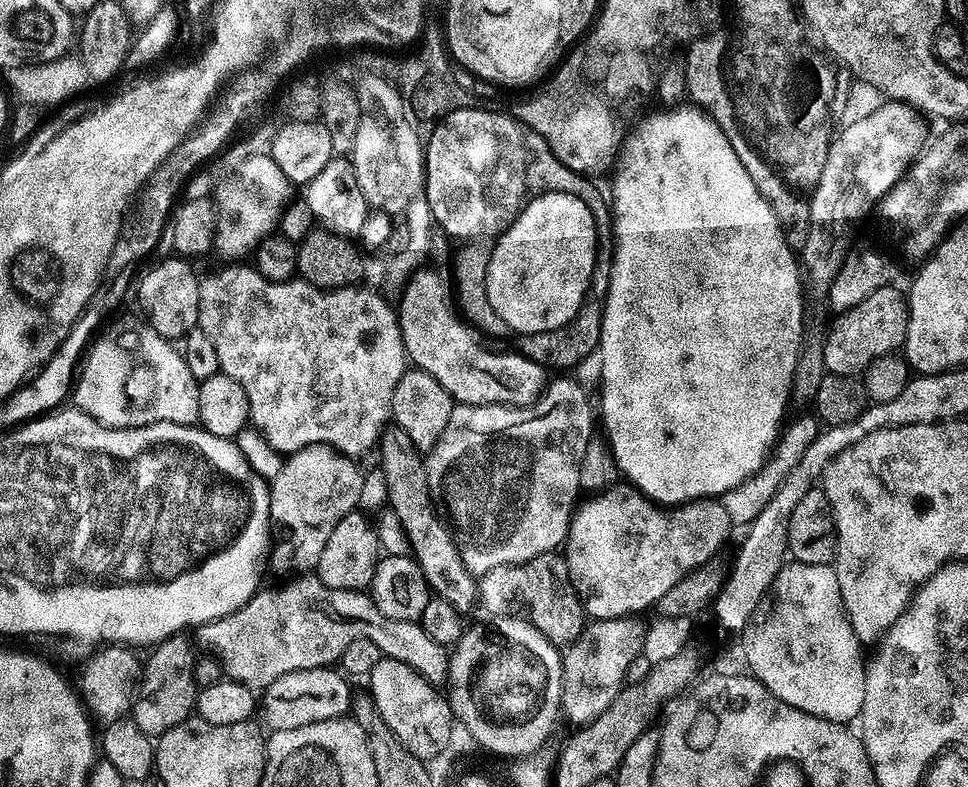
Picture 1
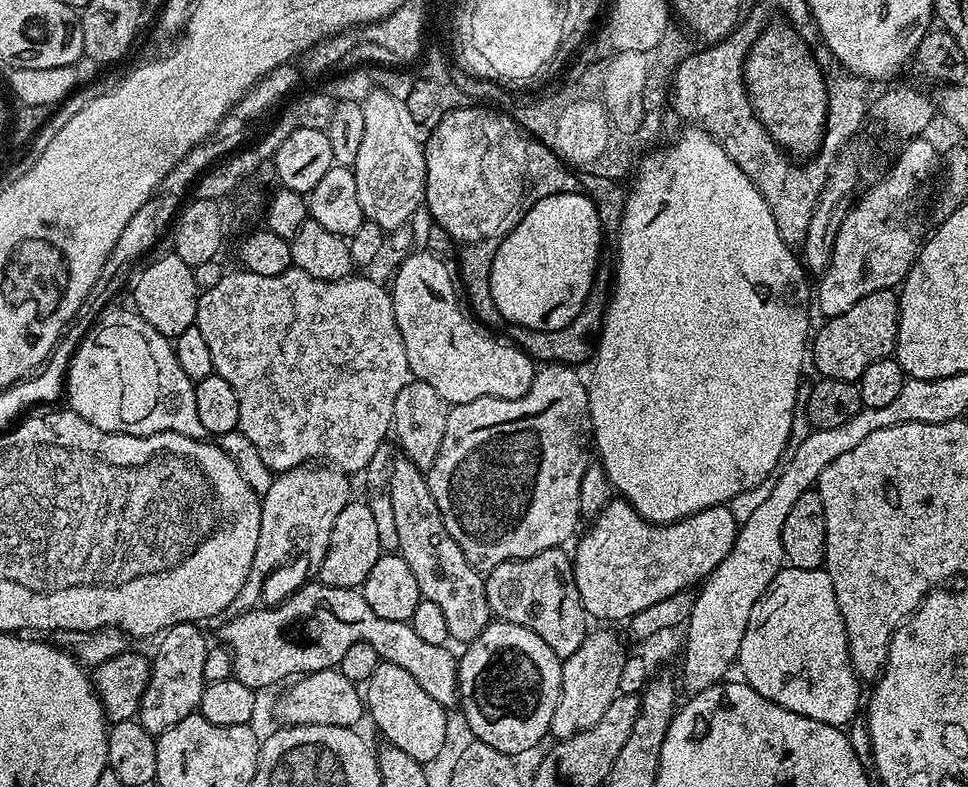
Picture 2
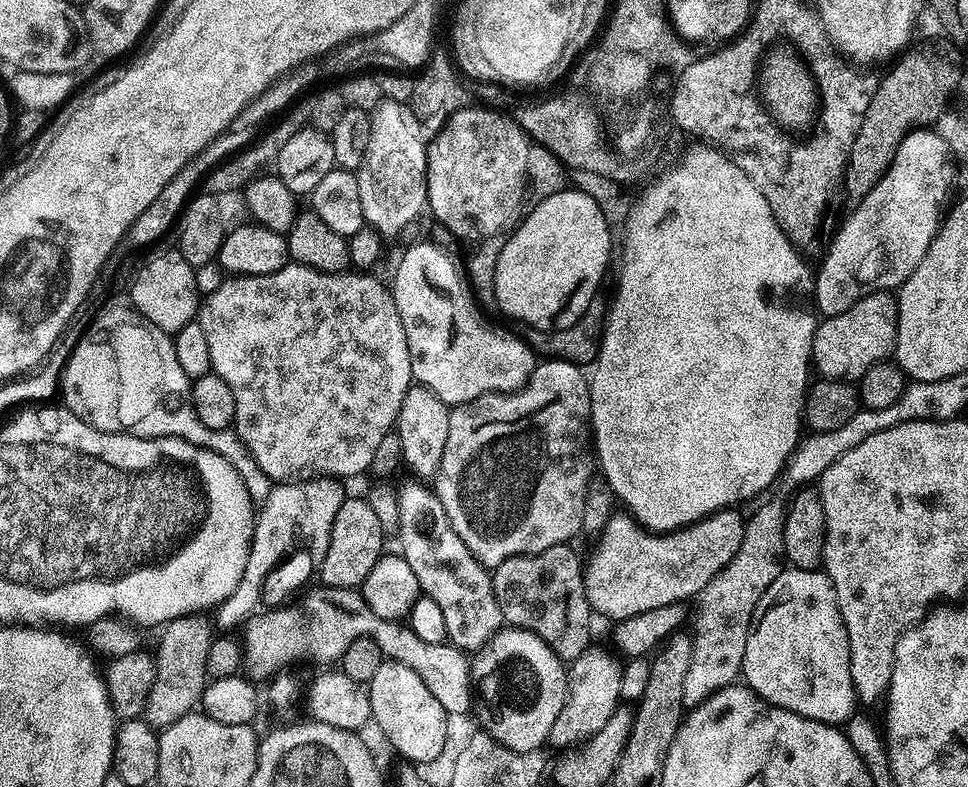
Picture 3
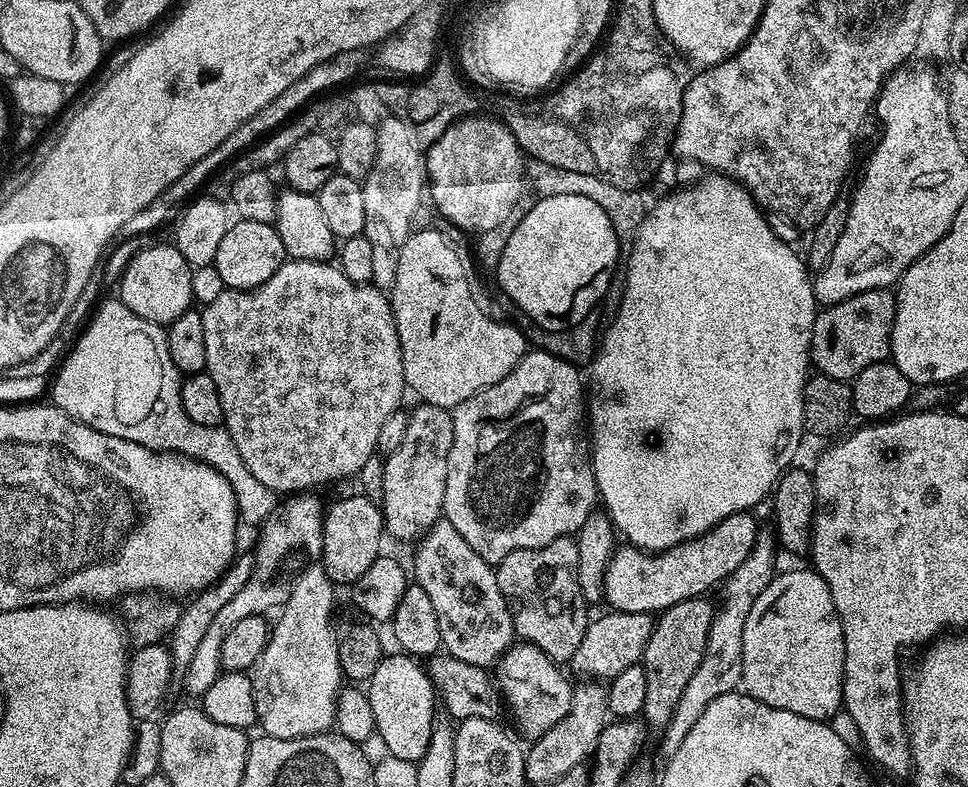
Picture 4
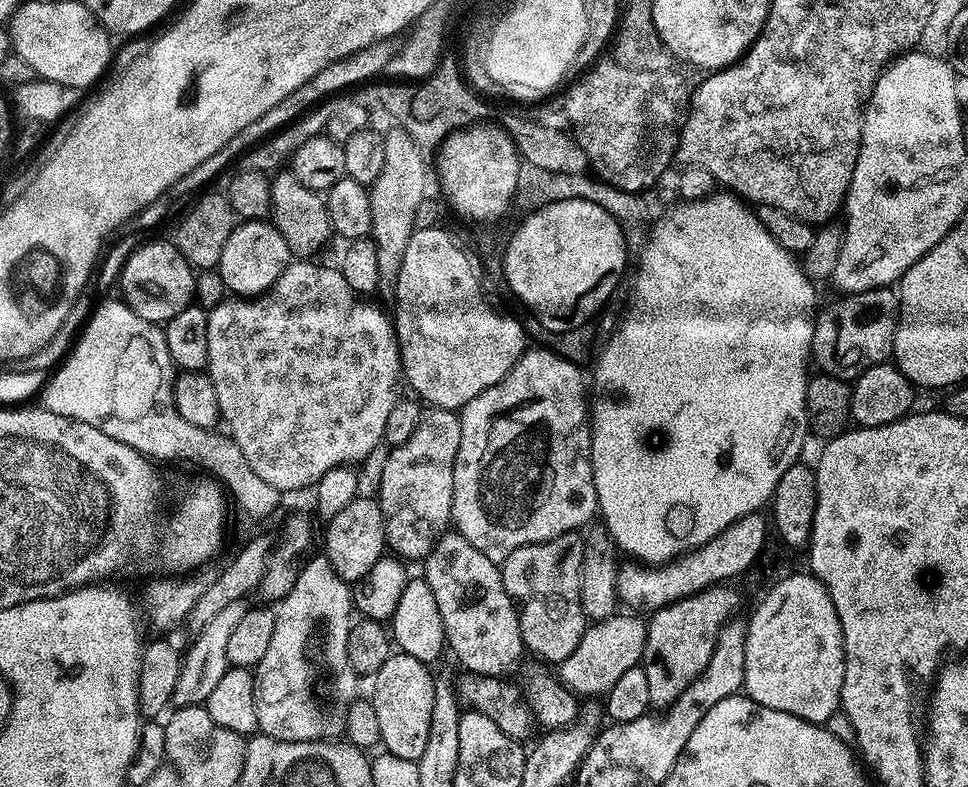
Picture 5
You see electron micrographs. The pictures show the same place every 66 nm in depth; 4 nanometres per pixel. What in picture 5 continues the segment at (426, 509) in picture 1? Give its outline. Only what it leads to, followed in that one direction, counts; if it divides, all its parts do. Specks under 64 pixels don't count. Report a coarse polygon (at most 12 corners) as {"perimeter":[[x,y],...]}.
{"perimeter":[[445,534],[422,567],[447,647],[507,677],[526,649],[500,564]]}

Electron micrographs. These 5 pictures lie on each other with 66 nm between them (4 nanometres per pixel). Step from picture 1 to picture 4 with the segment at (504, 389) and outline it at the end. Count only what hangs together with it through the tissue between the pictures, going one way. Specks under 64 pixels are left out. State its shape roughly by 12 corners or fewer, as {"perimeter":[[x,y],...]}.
{"perimeter":[[435,227],[390,293],[404,382],[453,409],[527,353]]}

